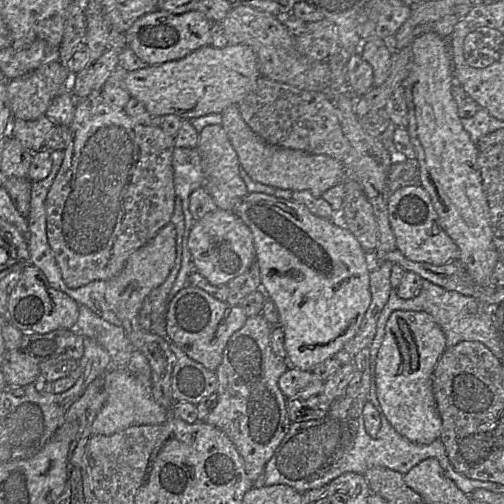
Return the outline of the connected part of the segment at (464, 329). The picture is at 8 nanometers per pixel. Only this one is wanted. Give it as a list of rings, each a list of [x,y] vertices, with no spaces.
[[[423,280],[423,284],[420,293],[412,299],[402,299],[396,293],[396,289],[392,289],[389,300],[383,308],[376,325],[376,334],[369,347],[370,358],[370,393],[368,400],[375,406],[379,414],[383,414],[380,407],[377,395],[376,395],[376,384],[375,384],[375,367],[379,349],[385,336],[385,326],[394,311],[418,311],[429,314],[434,321],[438,324],[442,330],[445,340],[446,348],[452,347],[463,341],[475,341],[480,342],[486,346],[492,354],[499,360],[503,356],[503,343],[502,337],[497,332],[493,319],[492,313],[497,306],[483,306],[475,298],[470,296],[464,296],[455,291],[446,290],[436,284],[433,284],[427,280]]]

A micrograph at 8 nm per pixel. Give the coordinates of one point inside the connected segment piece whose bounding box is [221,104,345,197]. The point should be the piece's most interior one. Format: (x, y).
(275, 166)

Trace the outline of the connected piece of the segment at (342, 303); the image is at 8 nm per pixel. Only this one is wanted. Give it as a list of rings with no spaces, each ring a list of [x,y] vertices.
[[[248,193],[247,196],[231,211],[238,216],[251,230],[254,240],[256,262],[261,274],[261,289],[277,307],[279,315],[279,325],[284,331],[284,347],[287,353],[286,363],[289,368],[297,368],[302,371],[312,371],[322,362],[334,358],[343,350],[345,344],[349,342],[359,331],[365,313],[371,303],[370,273],[371,268],[375,268],[379,263],[375,254],[367,254],[361,247],[356,237],[346,228],[335,225],[331,220],[320,218],[312,214],[304,205],[292,200],[278,198],[264,193]]]

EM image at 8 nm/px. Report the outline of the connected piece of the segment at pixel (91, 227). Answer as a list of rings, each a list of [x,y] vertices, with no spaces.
[[[93,92],[85,98],[76,98],[75,114],[70,124],[72,139],[64,149],[64,159],[49,189],[45,201],[46,232],[49,245],[54,253],[62,279],[70,289],[78,289],[93,281],[109,282],[121,273],[129,257],[148,244],[155,235],[171,220],[175,205],[174,170],[172,153],[175,148],[175,136],[168,135],[160,125],[145,125],[127,114],[125,108],[110,106],[104,102],[101,92]]]

